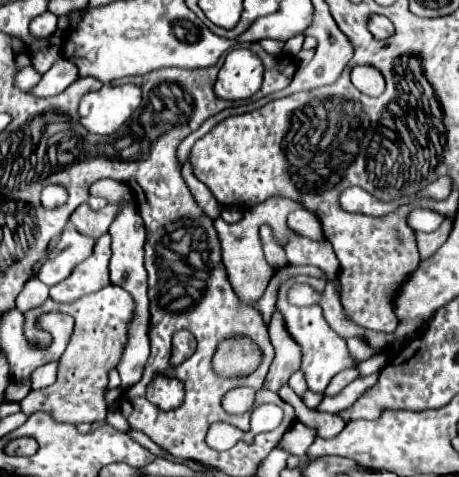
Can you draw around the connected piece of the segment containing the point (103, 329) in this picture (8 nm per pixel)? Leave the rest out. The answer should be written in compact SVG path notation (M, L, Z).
M107 285L105 289L81 297L75 303L55 303L47 299L43 305L35 309L49 309L69 313L75 319L73 337L63 353L59 363L57 381L51 387L31 391L19 405L25 415L33 415L35 411L49 411L57 421L63 423L95 423L105 421L107 403L105 389L109 383L109 371L117 367L121 361L121 351L125 349L125 339L129 333L129 319L133 319L133 297L117 287Z

